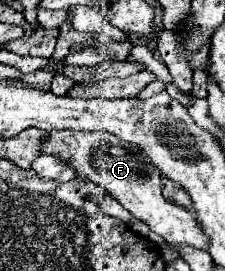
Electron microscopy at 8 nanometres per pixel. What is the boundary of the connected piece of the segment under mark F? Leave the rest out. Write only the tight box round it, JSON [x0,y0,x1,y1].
[41,131,209,251]

